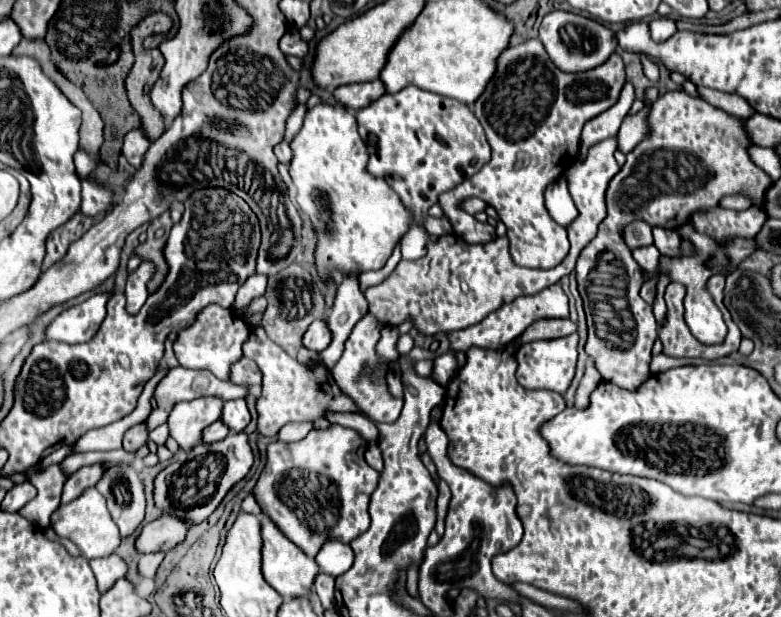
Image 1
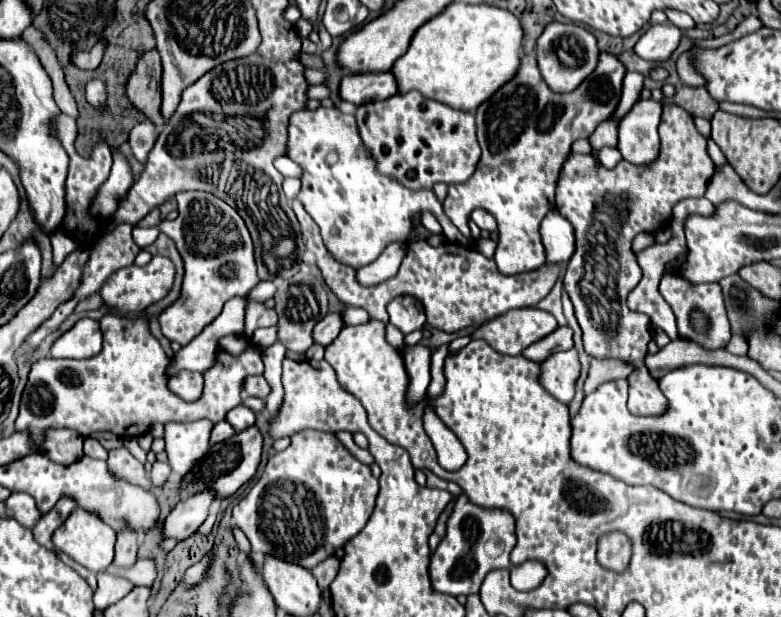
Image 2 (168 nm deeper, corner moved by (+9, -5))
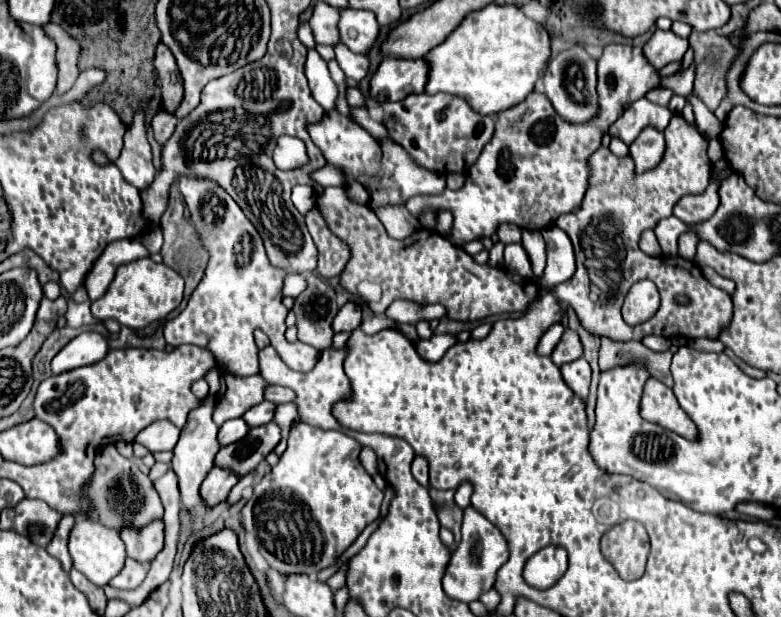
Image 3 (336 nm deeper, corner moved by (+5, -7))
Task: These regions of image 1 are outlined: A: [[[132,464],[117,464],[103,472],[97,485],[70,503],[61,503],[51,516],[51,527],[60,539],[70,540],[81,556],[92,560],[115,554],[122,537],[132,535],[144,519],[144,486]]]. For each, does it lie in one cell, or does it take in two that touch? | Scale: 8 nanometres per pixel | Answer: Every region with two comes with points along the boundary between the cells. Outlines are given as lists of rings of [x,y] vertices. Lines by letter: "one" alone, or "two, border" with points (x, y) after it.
A: two, border (95, 486), (104, 497), (107, 510), (117, 525), (121, 537)

